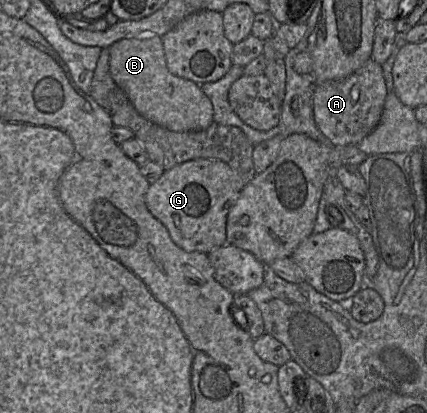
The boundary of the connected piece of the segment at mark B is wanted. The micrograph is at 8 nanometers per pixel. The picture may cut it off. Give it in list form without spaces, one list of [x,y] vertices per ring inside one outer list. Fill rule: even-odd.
[[[140,33],[133,38],[116,41],[110,47],[110,73],[117,86],[123,90],[135,110],[147,120],[176,132],[201,131],[214,122],[211,100],[197,83],[172,74],[166,64],[161,36]]]

